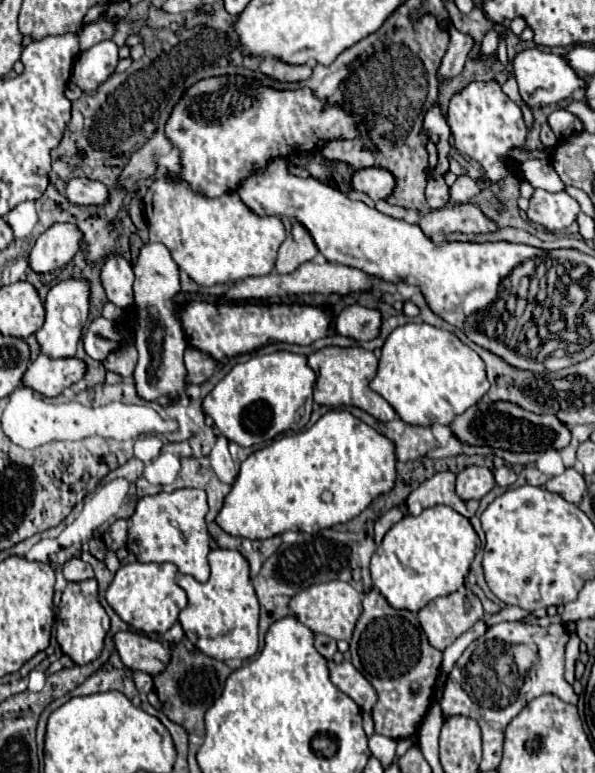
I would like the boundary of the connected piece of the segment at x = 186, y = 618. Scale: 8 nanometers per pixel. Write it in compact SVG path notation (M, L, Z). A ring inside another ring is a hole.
M214 549L208 555L208 563L210 563L210 579L206 583L198 583L194 577L188 575L178 575L176 583L186 591L188 595L188 605L180 611L178 621L186 633L186 637L192 641L192 645L196 645L204 655L208 657L216 657L216 659L232 659L232 657L240 657L240 659L248 659L258 651L258 599L254 593L254 587L250 583L250 567L248 561L242 553L232 551L232 549ZM242 627L242 635L236 635L234 629Z

